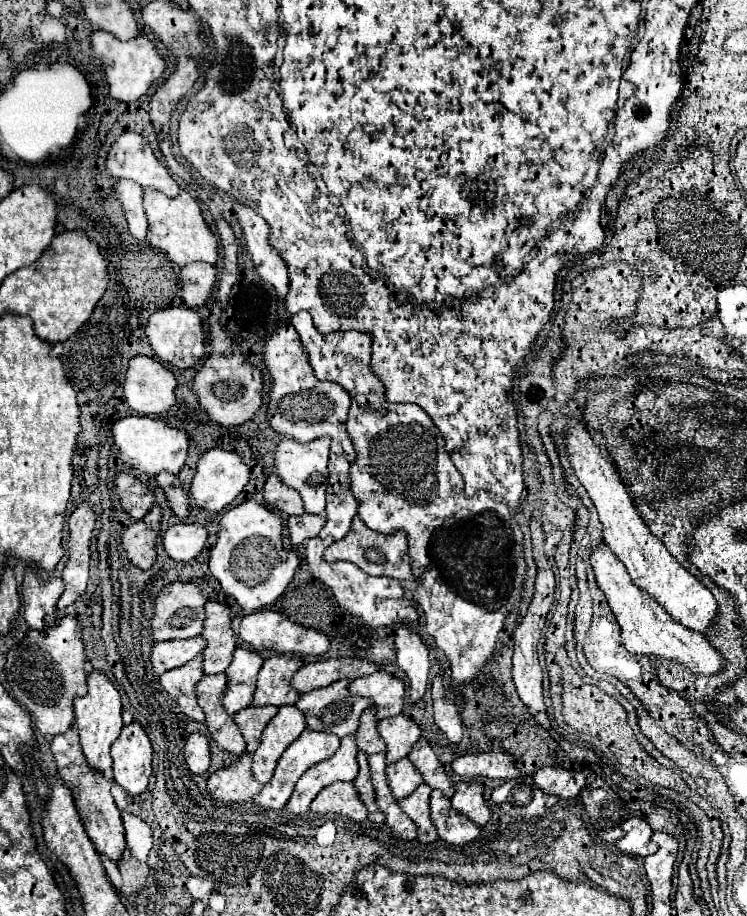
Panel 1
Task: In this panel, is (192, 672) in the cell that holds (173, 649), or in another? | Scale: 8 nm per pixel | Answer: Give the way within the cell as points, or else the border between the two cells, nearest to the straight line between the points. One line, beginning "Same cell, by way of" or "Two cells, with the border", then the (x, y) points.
Two cells, with the border (159, 677), (167, 673), (167, 671), (187, 664), (192, 658), (202, 653)

